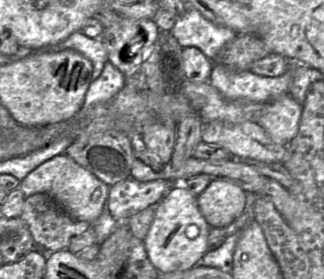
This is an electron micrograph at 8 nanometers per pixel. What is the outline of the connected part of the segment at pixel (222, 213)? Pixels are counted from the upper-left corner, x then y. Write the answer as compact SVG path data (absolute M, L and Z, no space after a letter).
M213 180L197 197L197 204L210 227L222 228L244 212L246 192L231 181Z

